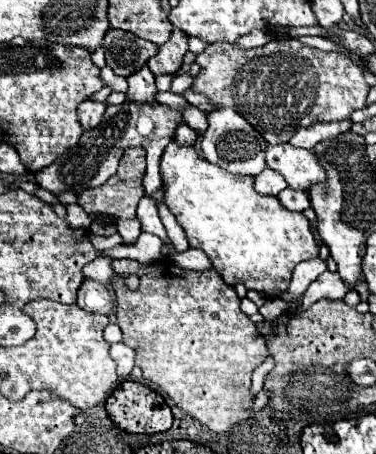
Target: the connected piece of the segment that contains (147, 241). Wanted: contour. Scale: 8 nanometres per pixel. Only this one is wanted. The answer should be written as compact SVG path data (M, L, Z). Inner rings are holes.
M141 232L141 236L137 238L137 242L133 246L115 246L111 250L99 252L99 256L111 258L111 260L131 258L131 260L137 260L141 264L151 264L151 262L161 258L161 246L163 246L163 242L155 234Z

